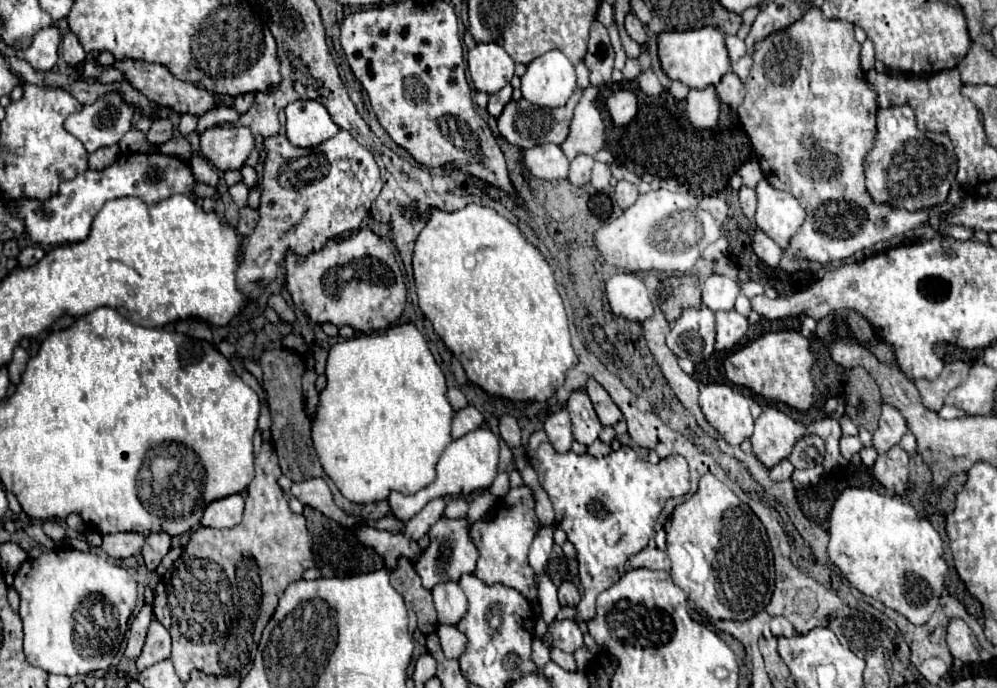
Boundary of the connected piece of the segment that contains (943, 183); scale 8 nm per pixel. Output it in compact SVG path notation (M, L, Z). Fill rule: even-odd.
M908 103L878 109L876 127L876 147L866 159L866 189L872 199L904 209L926 209L944 203L956 181L956 153L948 135L920 131Z

